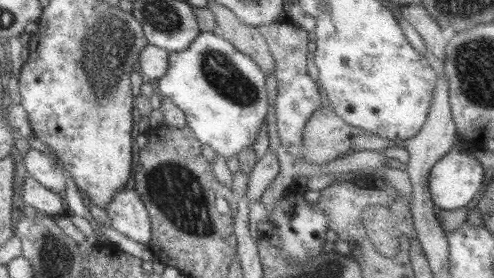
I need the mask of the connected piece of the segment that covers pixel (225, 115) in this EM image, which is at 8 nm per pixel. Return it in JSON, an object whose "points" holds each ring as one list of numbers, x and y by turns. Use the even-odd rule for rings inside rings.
{"points":[[200,31,183,51,169,52,167,69,157,79,157,85,160,97,170,99,184,113,186,126,200,143,208,145,216,155,225,159,251,147,269,109,265,75,261,68,217,31]]}

